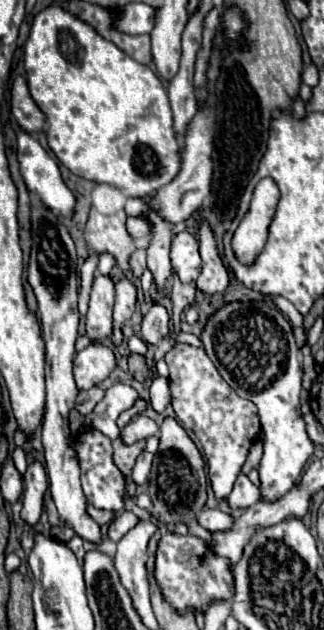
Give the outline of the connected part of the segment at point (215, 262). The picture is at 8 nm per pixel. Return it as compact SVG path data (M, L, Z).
M206 220L200 224L200 258L202 270L196 278L196 288L202 294L222 294L229 285L229 277L216 248L216 238Z

